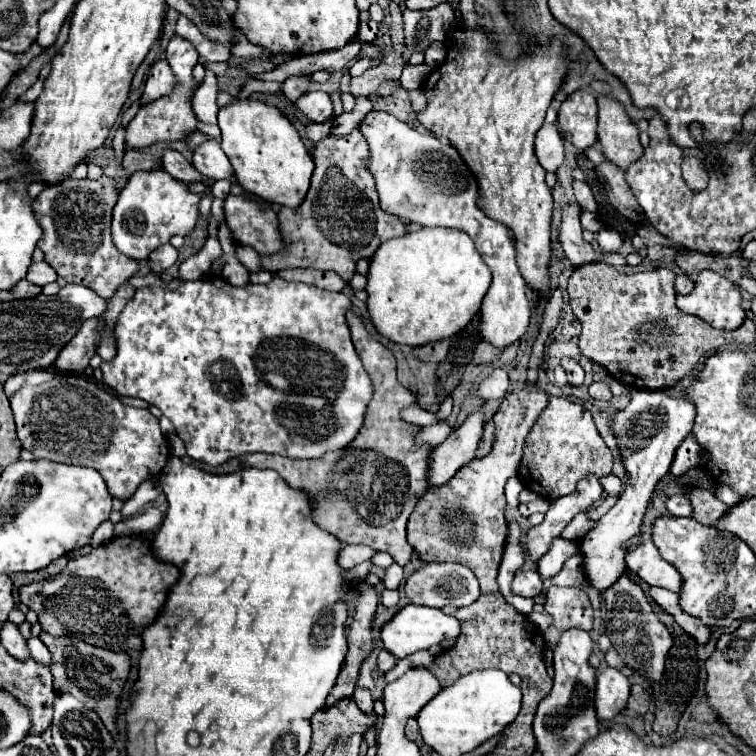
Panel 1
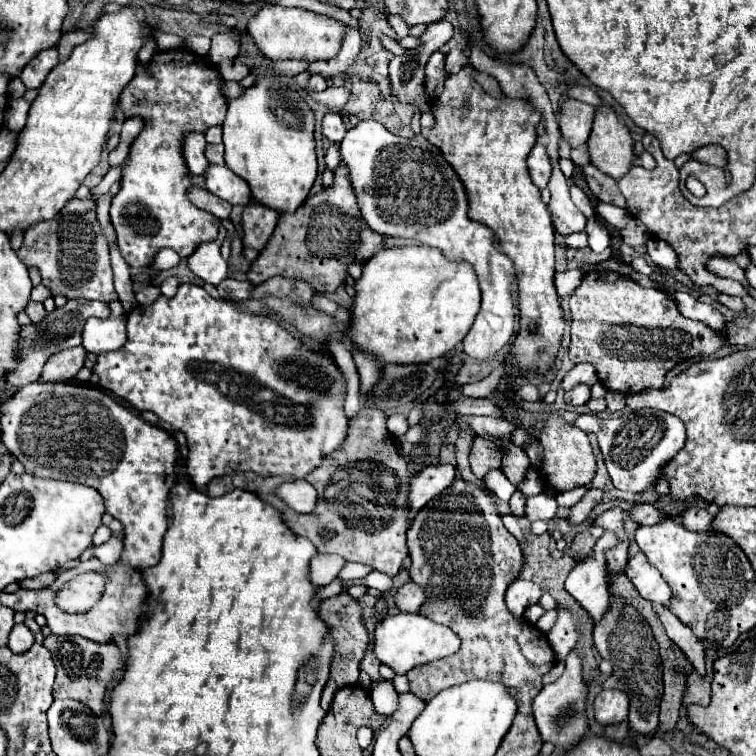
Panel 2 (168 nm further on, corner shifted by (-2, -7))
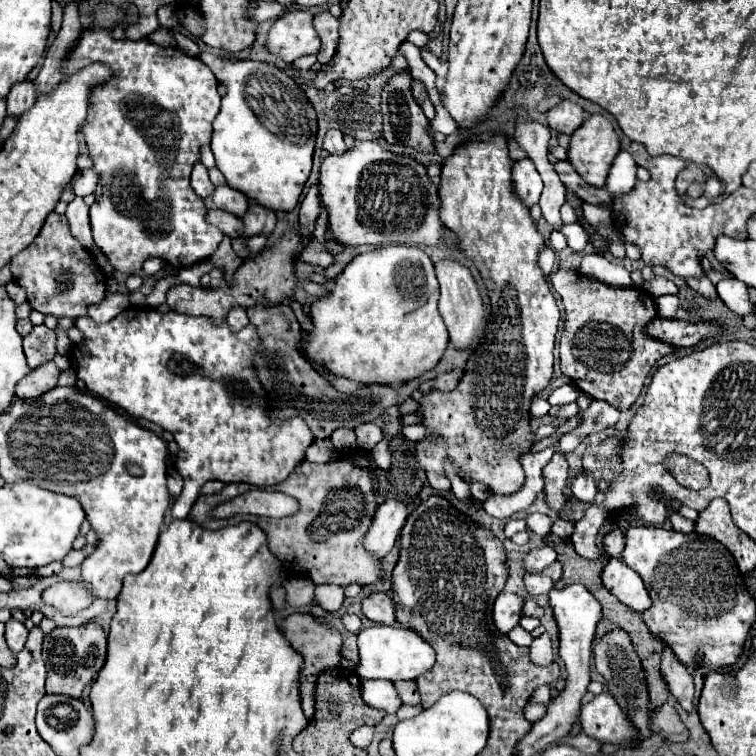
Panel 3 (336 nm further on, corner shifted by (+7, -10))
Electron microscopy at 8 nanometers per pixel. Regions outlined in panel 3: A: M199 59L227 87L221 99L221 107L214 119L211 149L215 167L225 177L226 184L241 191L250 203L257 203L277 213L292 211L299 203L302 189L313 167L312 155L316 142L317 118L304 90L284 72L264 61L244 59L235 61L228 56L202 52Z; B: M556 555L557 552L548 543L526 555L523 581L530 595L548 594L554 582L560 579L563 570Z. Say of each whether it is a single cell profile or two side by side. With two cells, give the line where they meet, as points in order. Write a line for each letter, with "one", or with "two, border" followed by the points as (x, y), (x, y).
A: one
B: two, border (555, 560), (542, 570), (525, 572)

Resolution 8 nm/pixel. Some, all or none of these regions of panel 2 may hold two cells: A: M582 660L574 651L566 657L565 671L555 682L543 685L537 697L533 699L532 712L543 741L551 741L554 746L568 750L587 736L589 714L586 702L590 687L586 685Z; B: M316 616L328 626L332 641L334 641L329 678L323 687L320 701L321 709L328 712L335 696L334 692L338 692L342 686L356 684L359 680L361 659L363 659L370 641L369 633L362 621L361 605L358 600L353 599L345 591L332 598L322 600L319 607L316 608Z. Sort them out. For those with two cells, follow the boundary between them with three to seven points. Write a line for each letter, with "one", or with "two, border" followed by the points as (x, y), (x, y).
A: one
B: one

